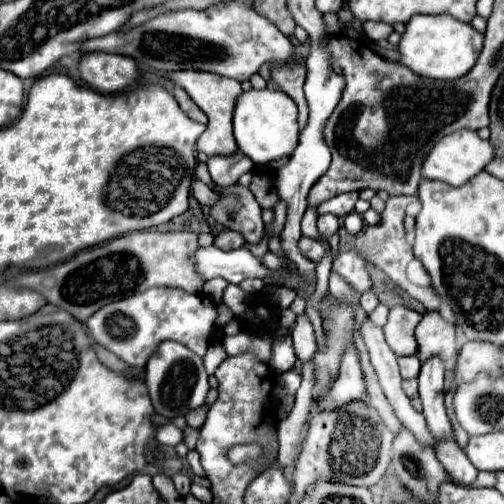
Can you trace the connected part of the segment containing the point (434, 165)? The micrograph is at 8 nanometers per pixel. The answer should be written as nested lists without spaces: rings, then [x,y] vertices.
[[[460,129],[452,135],[442,137],[436,143],[436,147],[426,157],[426,163],[422,165],[422,175],[428,179],[446,181],[446,183],[458,187],[458,185],[464,185],[466,181],[470,181],[474,175],[478,175],[492,159],[494,159],[494,147],[488,139],[480,139],[478,133],[472,129]]]

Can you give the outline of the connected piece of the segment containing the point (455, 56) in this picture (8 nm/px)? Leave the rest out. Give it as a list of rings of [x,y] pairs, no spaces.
[[[414,15],[410,19],[410,23],[406,25],[406,31],[404,31],[402,39],[400,39],[398,51],[402,53],[400,63],[410,67],[416,75],[424,75],[428,79],[458,79],[458,77],[466,75],[474,67],[482,47],[484,47],[484,33],[476,31],[470,23],[458,21],[452,15]]]

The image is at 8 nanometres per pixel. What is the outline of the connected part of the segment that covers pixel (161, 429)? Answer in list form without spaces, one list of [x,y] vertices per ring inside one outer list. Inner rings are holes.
[[[172,421],[158,426],[156,440],[161,445],[176,446],[183,440],[183,432]]]

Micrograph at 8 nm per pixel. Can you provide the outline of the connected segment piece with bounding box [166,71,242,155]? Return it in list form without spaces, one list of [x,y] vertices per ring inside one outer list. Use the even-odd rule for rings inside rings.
[[[172,71],[166,73],[166,79],[170,79],[174,85],[180,85],[190,99],[208,115],[208,125],[206,131],[198,137],[196,143],[196,151],[204,153],[204,155],[228,155],[234,153],[236,141],[232,135],[232,111],[234,111],[234,99],[242,93],[240,81],[230,79],[230,77],[222,77],[222,75],[212,75],[206,71]]]

